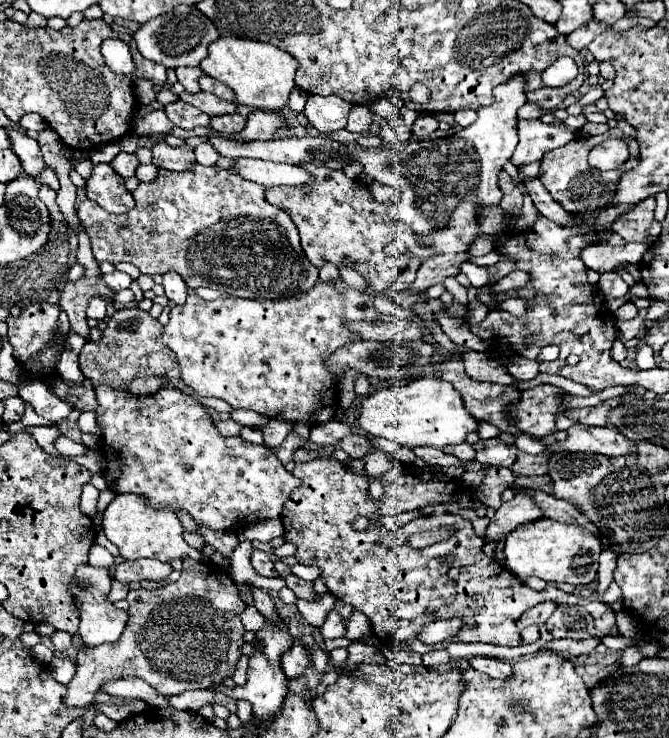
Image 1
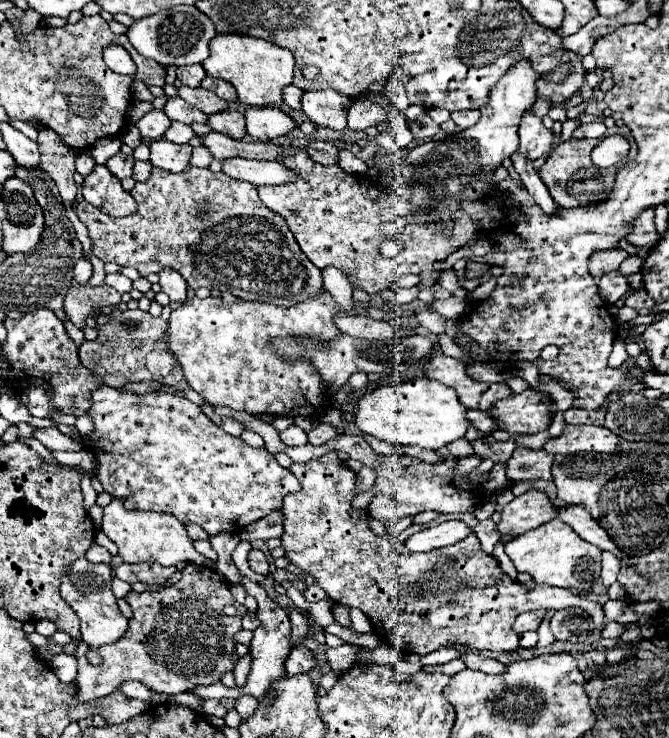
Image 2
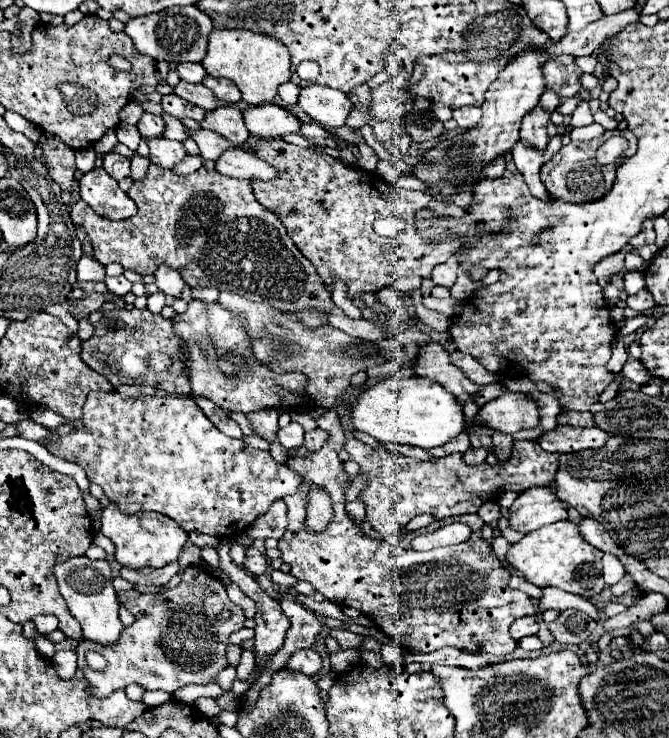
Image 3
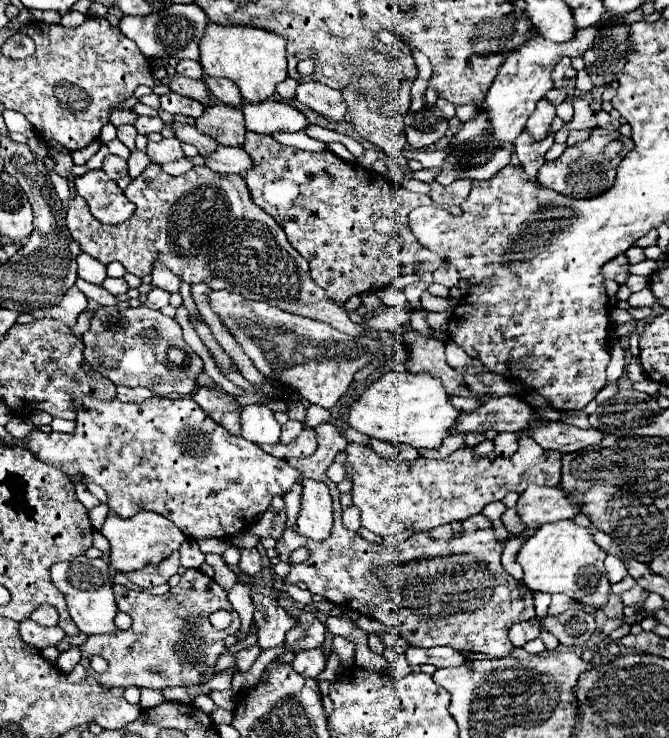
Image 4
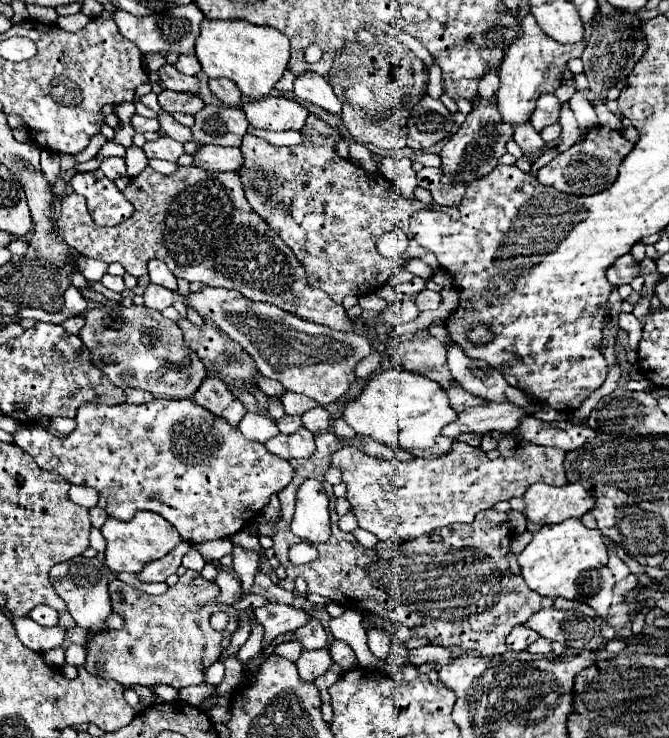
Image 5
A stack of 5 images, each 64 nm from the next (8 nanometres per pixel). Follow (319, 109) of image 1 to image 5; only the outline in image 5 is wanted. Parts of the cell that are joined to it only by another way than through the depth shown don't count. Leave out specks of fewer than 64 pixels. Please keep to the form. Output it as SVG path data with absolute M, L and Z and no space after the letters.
M304 74L300 78L296 78L294 82L294 94L304 100L310 102L330 114L340 114L342 112L342 102L338 100L338 96L334 94L332 86L318 74Z

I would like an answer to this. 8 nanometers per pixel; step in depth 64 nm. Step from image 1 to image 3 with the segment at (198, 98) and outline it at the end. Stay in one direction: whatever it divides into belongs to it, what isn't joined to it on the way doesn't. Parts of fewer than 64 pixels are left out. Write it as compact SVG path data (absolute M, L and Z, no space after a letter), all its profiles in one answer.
M180 80L180 84L174 88L174 92L180 96L180 98L184 98L184 100L188 100L188 102L192 102L194 106L198 106L198 108L202 108L204 112L208 112L208 110L214 110L214 108L218 108L218 98L206 88L206 86L202 86L202 84L188 84L188 82L184 82L184 80Z

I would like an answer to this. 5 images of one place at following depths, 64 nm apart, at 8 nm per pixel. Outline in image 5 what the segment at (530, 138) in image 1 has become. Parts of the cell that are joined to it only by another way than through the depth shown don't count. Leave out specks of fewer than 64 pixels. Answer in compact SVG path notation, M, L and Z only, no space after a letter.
M544 94L540 96L538 104L536 104L536 110L532 112L530 116L530 124L534 126L536 132L542 132L546 126L554 124L558 120L558 112L560 112L560 102L556 100L556 96L552 94Z

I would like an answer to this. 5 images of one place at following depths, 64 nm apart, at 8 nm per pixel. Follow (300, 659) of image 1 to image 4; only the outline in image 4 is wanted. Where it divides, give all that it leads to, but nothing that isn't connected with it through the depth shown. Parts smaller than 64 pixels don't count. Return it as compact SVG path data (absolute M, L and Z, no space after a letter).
M320 648L300 650L300 652L294 656L292 668L294 668L298 674L306 676L306 678L316 678L316 676L326 668L324 652L322 652Z

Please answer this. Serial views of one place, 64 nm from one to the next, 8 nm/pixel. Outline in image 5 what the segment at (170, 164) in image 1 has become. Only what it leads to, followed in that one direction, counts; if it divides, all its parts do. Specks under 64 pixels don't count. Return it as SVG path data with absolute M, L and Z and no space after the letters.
M162 136L156 142L146 142L142 150L146 152L148 158L160 158L160 160L170 160L170 162L176 162L184 154L182 144L172 140L170 136Z

